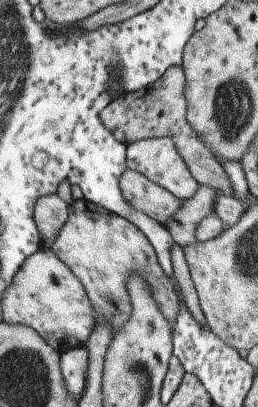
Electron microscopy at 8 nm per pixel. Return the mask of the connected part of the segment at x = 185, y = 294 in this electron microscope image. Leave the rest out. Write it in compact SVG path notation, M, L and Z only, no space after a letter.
M178 243L171 247L170 256L172 257L172 268L174 271L172 277L178 283L182 303L185 304L187 311L193 316L193 319L205 328L206 319L204 313L201 311L198 295L195 291L182 247Z

